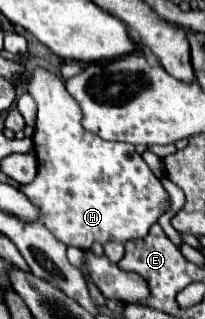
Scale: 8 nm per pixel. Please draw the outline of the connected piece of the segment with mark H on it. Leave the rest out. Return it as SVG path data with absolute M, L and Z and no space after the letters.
M35 68L29 80L29 94L35 98L39 108L33 134L39 170L29 186L21 186L21 192L39 208L45 228L63 244L81 250L89 250L95 242L105 244L109 240L127 242L143 238L159 220L159 216L169 210L169 194L149 170L145 160L135 152L135 146L125 142L107 142L97 134L85 130L81 124L83 112L79 104L65 90L63 82L45 68Z

